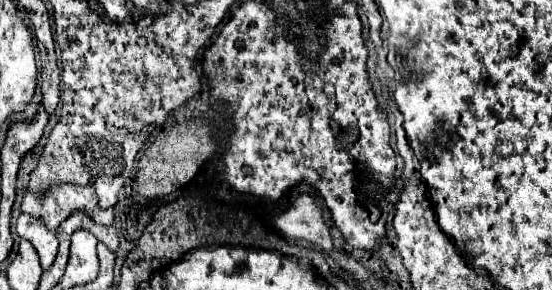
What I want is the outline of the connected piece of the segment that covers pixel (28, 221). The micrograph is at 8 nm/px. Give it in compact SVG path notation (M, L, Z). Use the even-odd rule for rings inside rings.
M21 212L17 220L17 232L21 238L27 238L35 246L41 258L41 266L49 268L57 254L57 232L51 232L43 220L39 222L35 216L27 216L25 212Z

